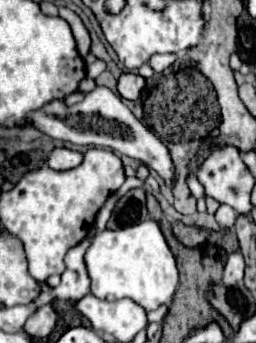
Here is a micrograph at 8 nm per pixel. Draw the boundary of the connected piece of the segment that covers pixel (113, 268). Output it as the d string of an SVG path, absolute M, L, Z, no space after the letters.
M156 220L138 222L122 230L98 232L84 256L92 278L92 294L102 300L132 298L144 310L156 310L168 304L178 288L176 258L170 252L166 238Z

